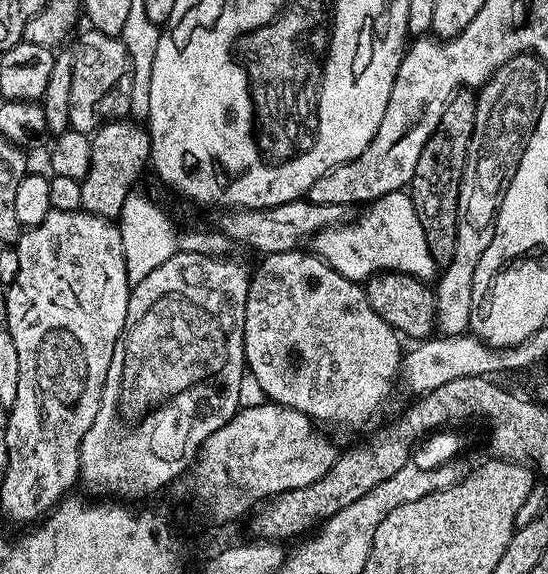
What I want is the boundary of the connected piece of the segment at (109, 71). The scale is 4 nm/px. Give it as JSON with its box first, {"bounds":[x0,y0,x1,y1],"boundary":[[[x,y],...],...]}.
{"bounds":[69,27,133,134],"boundary":[[[92,27],[86,28],[86,33],[81,38],[78,36],[77,49],[72,50],[73,70],[71,71],[71,115],[69,124],[80,133],[92,134],[110,119],[125,119],[130,116],[131,107],[131,83],[133,82],[133,68],[131,67],[131,55],[127,47],[121,42],[120,37],[103,35]]]}

